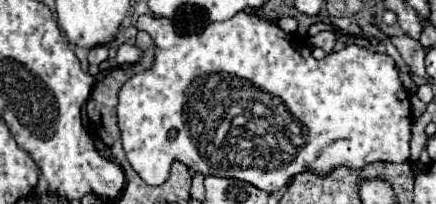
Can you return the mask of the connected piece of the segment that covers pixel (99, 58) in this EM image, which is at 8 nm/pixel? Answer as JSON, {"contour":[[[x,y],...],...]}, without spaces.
{"contour":[[[101,45],[94,47],[88,52],[88,62],[90,64],[99,65],[108,58],[109,47]]]}

